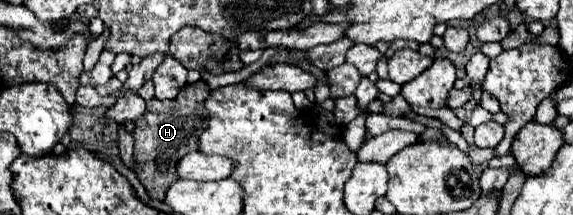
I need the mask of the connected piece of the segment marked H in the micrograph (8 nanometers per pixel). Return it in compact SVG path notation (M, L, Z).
M204 81L188 83L174 101L158 101L150 99L148 113L136 121L134 129L134 167L132 171L138 175L140 183L148 191L152 199L164 199L166 187L174 183L176 163L186 153L196 151L198 135L208 127L208 113L204 109L204 99L208 97L210 87Z

